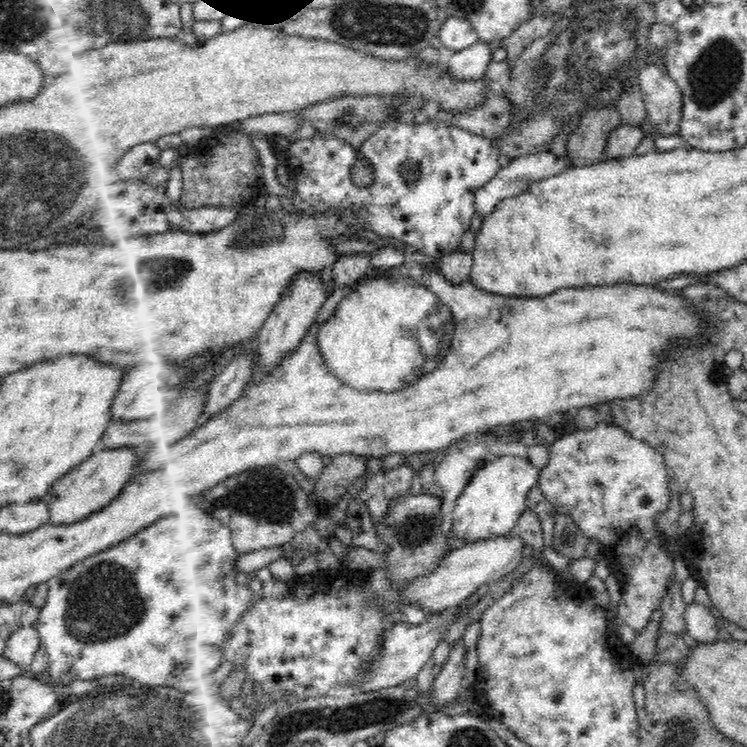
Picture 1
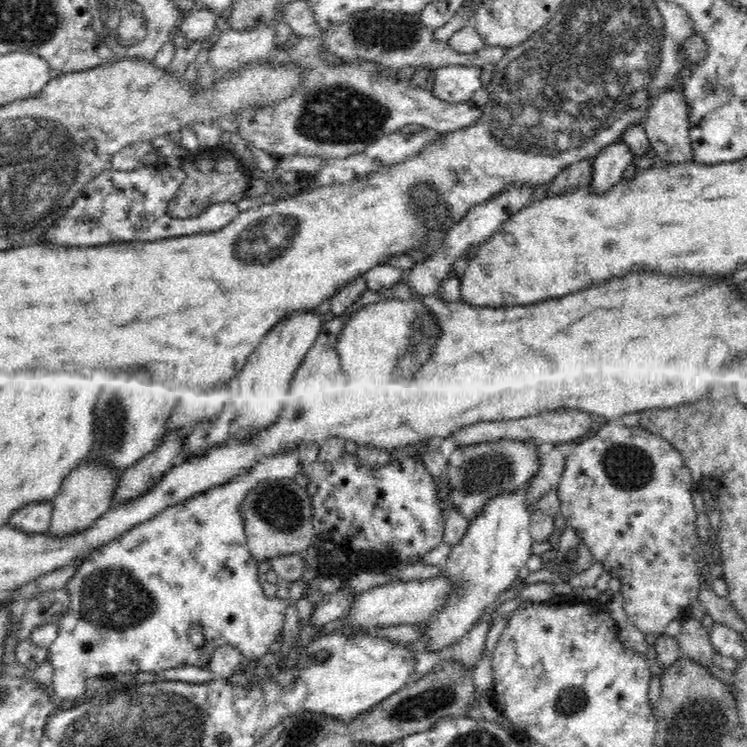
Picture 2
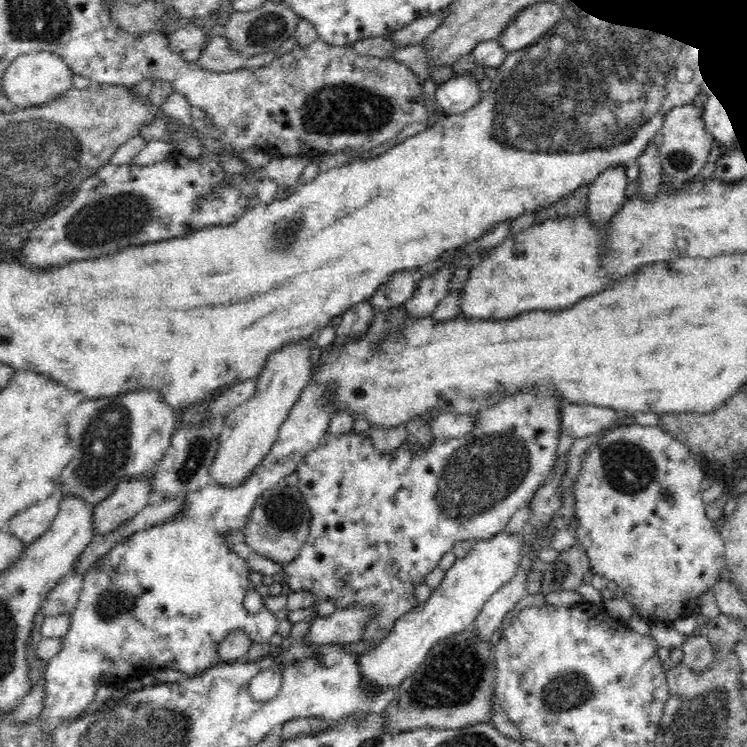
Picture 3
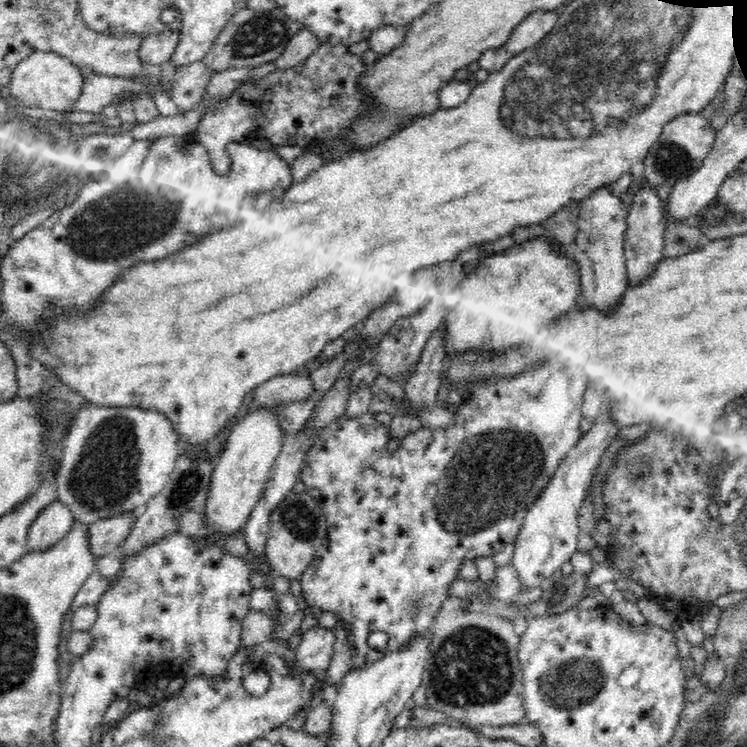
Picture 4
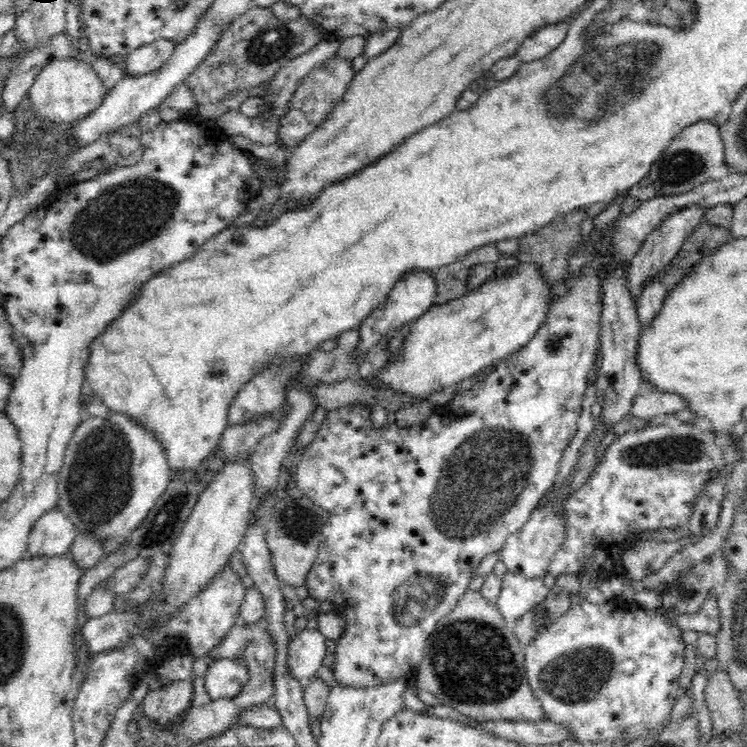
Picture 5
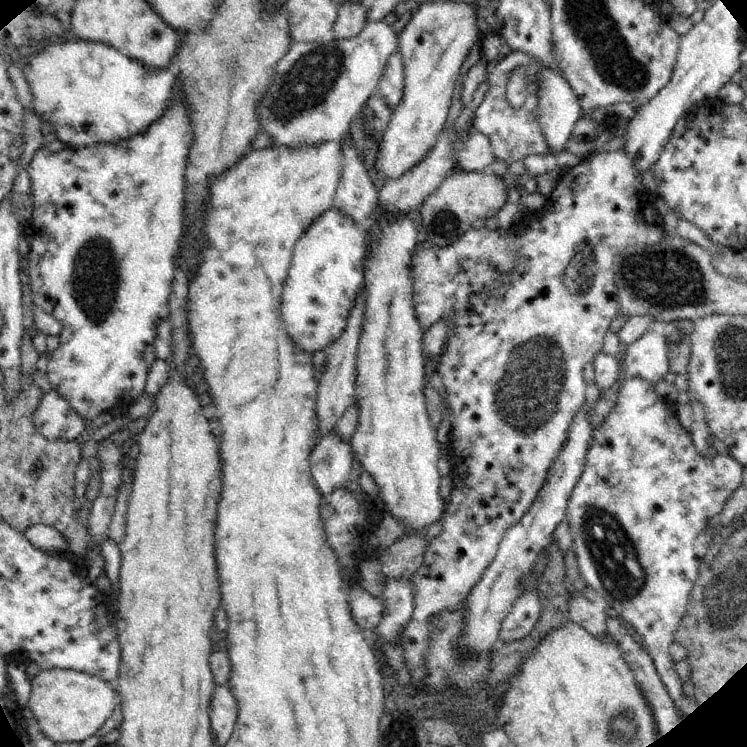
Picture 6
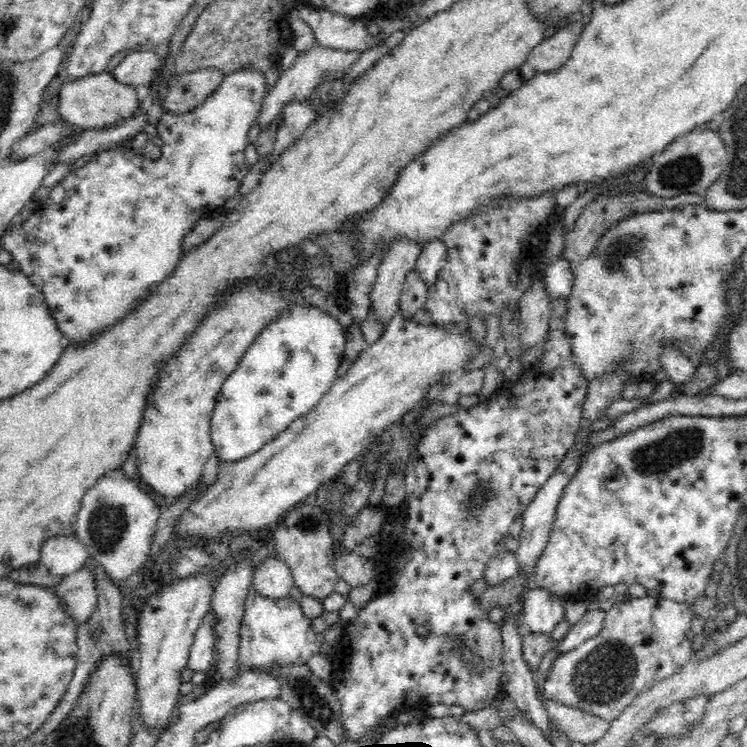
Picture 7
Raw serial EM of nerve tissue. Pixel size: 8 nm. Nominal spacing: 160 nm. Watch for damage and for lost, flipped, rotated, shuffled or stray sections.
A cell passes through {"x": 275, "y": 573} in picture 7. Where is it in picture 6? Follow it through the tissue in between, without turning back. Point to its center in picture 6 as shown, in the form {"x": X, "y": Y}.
{"x": 475, "y": 153}

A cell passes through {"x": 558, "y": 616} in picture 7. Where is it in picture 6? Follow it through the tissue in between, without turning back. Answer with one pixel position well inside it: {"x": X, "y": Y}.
{"x": 648, "y": 358}

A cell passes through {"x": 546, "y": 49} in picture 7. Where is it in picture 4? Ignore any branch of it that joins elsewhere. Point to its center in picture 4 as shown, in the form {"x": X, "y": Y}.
{"x": 535, "y": 28}

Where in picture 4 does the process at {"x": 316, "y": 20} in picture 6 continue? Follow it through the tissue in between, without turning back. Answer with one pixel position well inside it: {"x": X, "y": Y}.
{"x": 52, "y": 525}

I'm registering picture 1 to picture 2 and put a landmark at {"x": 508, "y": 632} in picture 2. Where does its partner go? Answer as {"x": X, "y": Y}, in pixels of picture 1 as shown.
{"x": 502, "y": 626}

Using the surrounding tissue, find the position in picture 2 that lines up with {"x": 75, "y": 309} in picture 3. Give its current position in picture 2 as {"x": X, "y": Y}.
{"x": 70, "y": 309}

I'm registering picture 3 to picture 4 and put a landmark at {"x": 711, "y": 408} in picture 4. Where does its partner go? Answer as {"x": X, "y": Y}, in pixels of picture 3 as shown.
{"x": 718, "y": 409}

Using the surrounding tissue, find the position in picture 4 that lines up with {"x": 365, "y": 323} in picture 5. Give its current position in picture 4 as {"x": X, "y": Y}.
{"x": 371, "y": 326}

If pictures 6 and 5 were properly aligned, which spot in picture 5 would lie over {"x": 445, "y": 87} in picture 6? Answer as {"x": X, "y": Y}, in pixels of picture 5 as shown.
{"x": 192, "y": 607}

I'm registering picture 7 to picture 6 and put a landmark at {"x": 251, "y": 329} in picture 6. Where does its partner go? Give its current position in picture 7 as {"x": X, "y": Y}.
{"x": 263, "y": 305}

